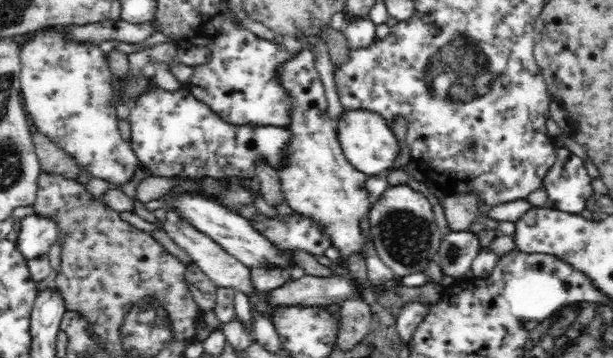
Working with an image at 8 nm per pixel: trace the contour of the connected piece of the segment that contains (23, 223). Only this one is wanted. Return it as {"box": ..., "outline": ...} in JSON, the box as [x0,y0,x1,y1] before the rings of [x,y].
{"box":[16,214,60,260],"outline":[[[36,214],[22,218],[17,229],[16,247],[27,260],[47,254],[60,234],[57,224],[51,218]]]}

